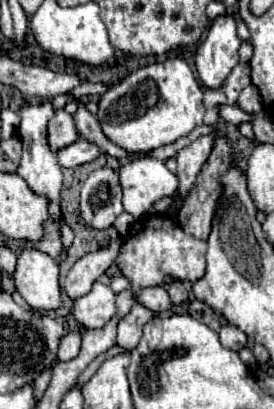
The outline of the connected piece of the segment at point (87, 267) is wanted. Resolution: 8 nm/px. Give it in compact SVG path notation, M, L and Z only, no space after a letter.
M114 239L114 241L110 241L110 245L106 249L88 253L72 265L72 269L68 271L66 281L64 281L64 291L68 293L68 297L72 301L84 297L88 293L88 289L92 287L92 283L114 263L114 257L120 251L120 245L122 245L122 239Z

